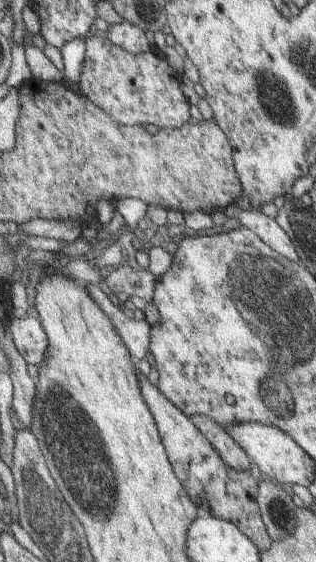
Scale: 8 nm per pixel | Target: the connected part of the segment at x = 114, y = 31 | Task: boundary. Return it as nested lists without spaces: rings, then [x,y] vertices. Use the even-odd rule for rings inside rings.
[[[126,21],[120,24],[110,24],[106,36],[116,47],[131,54],[145,52],[151,46],[149,36],[138,26]]]

